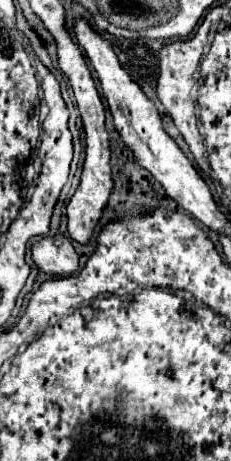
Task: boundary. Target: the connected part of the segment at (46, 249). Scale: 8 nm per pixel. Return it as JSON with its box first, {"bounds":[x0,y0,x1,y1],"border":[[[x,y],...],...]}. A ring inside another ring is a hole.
{"bounds":[31,234,79,276],"border":[[[63,234],[35,242],[31,246],[31,258],[41,272],[51,276],[69,276],[79,266],[79,256]]]}

